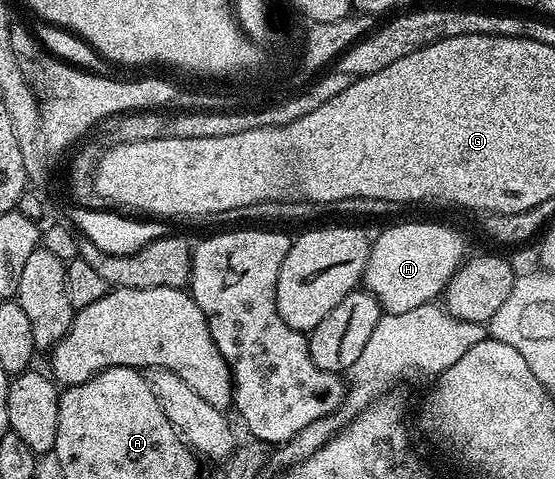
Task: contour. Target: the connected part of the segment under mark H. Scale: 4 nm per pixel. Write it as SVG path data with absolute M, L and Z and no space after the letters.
M395 223L387 227L379 236L374 236L371 244L371 256L367 258L367 267L363 270L361 283L377 300L386 314L408 312L417 306L425 306L436 300L447 286L447 282L465 262L468 254L463 239L451 227L443 223Z

